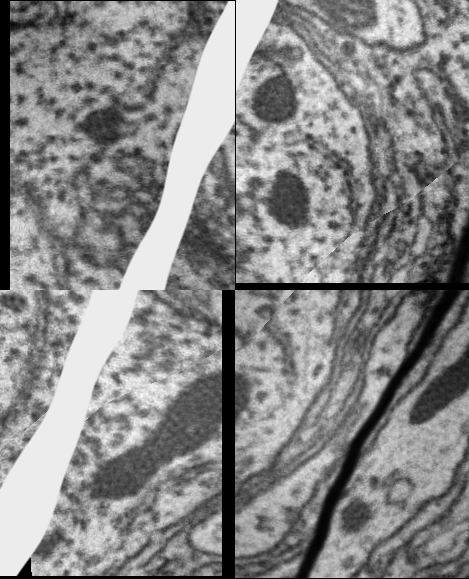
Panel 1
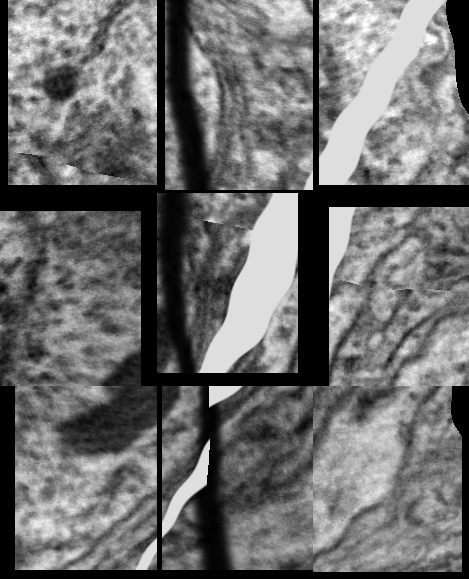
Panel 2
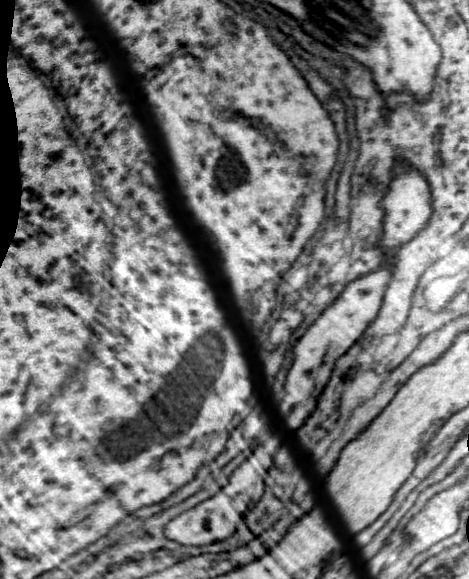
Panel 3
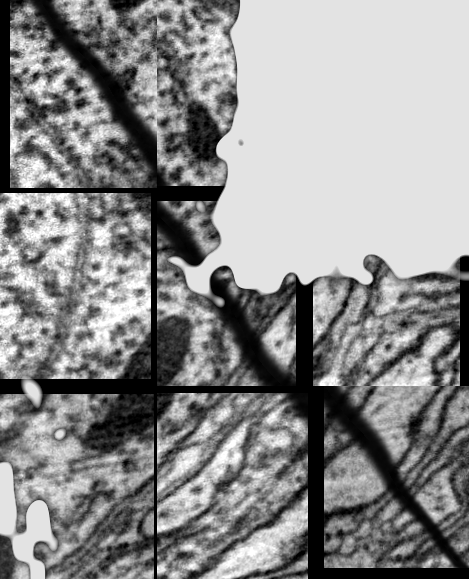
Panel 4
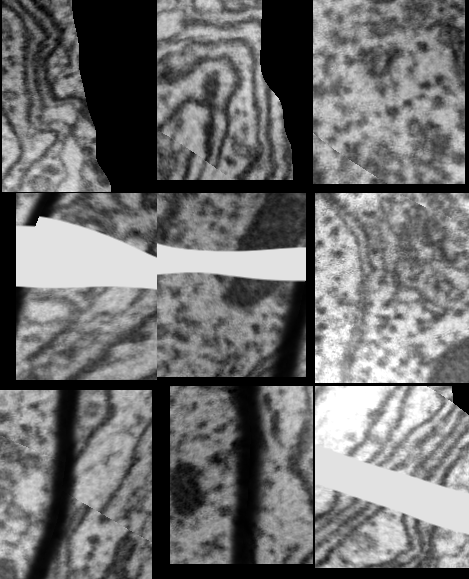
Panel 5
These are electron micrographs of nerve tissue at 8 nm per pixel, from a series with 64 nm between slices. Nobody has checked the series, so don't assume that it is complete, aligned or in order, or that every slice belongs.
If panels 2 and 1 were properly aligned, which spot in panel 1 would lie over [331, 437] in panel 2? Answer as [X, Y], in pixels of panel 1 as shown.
[392, 435]

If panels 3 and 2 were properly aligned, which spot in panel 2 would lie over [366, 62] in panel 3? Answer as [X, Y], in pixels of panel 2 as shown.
[238, 20]

